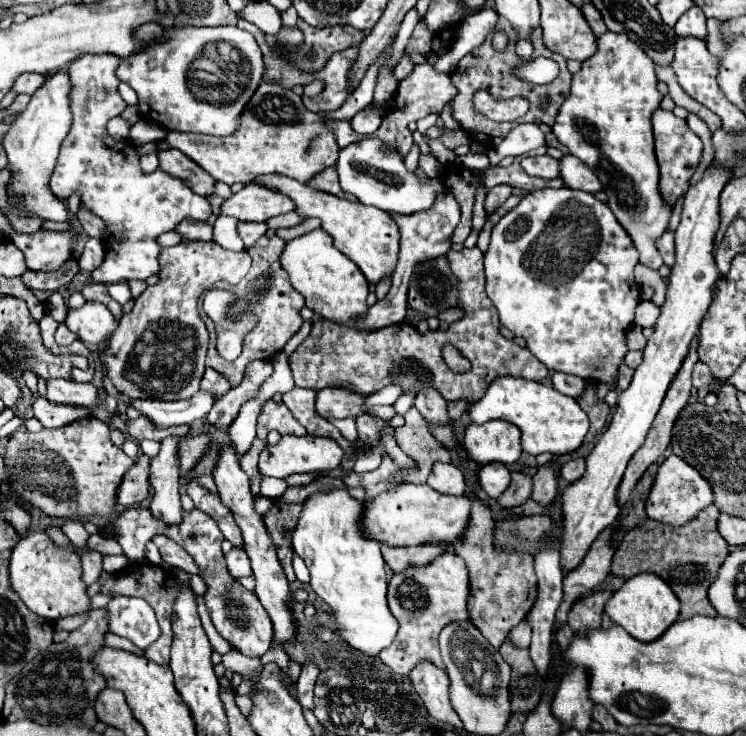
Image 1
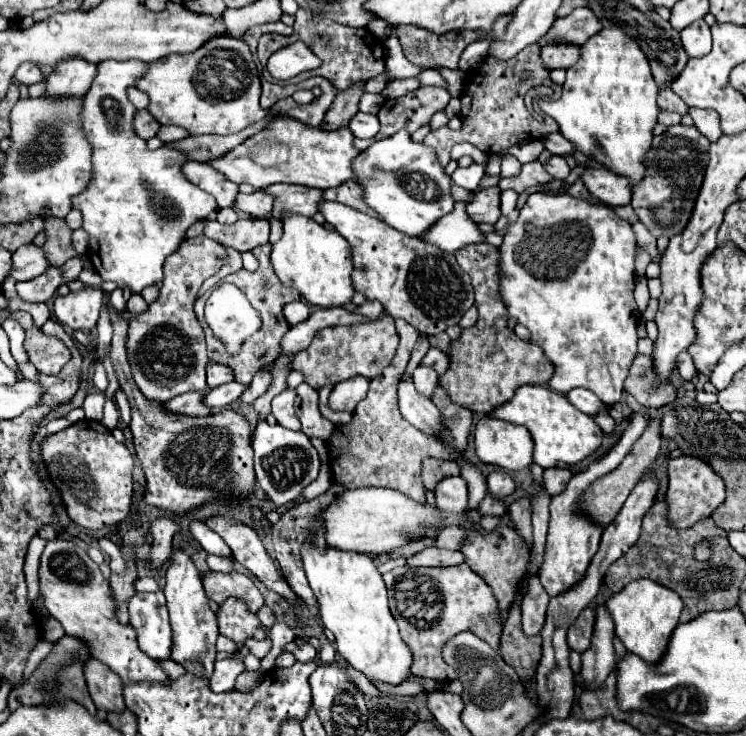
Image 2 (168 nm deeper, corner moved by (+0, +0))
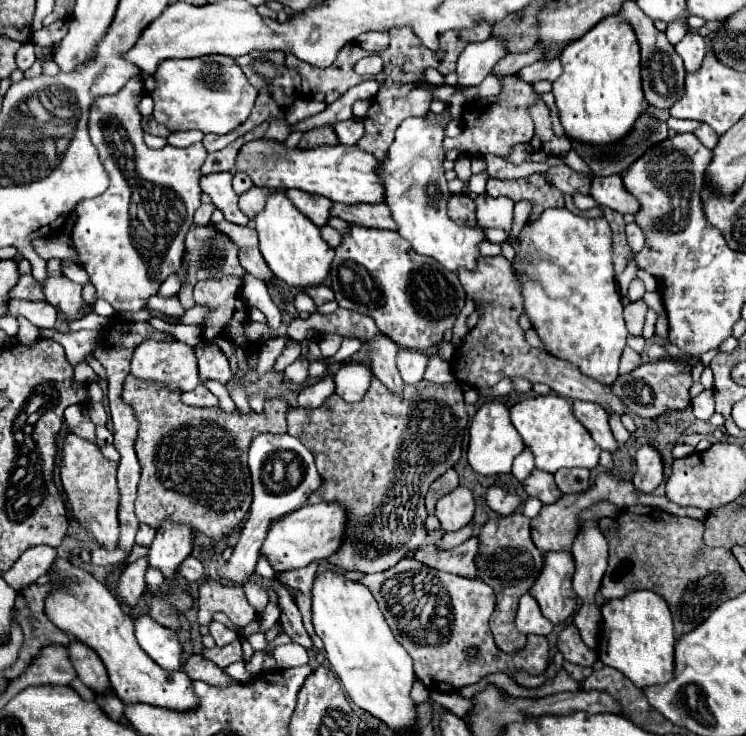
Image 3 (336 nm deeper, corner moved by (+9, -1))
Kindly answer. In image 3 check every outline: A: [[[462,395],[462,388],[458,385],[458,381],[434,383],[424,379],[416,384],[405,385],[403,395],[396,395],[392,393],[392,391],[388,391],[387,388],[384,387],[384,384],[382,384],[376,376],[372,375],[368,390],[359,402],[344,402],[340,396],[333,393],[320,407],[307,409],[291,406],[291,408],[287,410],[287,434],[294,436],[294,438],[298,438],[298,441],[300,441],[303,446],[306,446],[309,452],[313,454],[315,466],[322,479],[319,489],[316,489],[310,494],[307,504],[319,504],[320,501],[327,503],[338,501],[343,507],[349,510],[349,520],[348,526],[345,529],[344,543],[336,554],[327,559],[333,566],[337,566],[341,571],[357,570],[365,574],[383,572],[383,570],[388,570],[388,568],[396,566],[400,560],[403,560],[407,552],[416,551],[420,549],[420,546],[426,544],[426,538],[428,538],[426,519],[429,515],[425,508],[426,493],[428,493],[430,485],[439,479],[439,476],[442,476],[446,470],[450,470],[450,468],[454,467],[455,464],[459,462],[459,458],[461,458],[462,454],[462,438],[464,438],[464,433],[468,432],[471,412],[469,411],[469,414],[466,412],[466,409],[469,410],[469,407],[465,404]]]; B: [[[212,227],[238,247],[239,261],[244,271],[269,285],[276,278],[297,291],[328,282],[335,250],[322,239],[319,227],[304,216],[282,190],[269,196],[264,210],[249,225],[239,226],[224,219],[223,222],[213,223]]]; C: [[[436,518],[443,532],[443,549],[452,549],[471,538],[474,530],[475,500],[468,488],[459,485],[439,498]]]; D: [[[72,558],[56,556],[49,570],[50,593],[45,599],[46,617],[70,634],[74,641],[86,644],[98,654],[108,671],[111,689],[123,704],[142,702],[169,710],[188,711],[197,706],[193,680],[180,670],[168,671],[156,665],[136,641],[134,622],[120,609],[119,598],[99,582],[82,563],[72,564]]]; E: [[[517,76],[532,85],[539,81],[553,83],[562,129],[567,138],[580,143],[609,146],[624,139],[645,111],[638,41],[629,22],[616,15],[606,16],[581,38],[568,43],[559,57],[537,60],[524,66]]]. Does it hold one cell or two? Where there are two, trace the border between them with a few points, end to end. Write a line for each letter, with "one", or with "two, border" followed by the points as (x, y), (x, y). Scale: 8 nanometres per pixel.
A: one
B: two, border (251, 222), (256, 231), (258, 249), (261, 256), (275, 277)
C: two, border (472, 521), (457, 530), (443, 532)
D: one
E: two, border (559, 57), (561, 73), (552, 82)

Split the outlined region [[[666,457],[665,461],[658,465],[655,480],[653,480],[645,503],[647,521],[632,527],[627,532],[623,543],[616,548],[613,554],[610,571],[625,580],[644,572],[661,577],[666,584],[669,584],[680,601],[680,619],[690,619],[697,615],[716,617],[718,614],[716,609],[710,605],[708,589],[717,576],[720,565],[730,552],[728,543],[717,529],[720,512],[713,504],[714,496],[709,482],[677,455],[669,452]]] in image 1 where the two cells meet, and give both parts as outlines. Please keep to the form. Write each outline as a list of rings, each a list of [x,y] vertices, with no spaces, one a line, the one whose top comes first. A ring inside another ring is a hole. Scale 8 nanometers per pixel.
[[[667,453],[665,461],[658,465],[645,503],[646,518],[661,521],[666,525],[680,526],[698,515],[701,509],[713,504],[714,496],[709,482],[694,467],[688,465],[677,455]]]
[[[711,504],[680,526],[666,525],[647,518],[645,523],[627,532],[623,543],[613,554],[610,571],[625,580],[644,572],[661,577],[680,601],[680,619],[690,619],[697,615],[718,616],[716,609],[710,605],[708,589],[730,552],[728,543],[717,529],[719,515],[719,509]]]

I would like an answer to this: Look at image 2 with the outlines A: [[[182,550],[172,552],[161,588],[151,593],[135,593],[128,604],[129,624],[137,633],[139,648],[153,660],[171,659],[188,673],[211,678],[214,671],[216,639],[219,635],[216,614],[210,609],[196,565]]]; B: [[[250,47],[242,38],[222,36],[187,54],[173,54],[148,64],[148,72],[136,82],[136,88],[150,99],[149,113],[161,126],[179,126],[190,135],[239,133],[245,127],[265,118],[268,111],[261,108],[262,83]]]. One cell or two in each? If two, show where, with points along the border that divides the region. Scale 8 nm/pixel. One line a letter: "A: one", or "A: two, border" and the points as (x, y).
A: two, border (162, 586), (171, 627), (171, 658)
B: one

